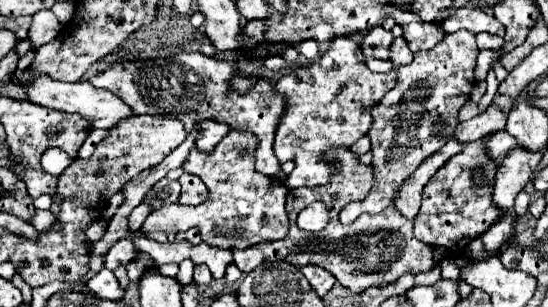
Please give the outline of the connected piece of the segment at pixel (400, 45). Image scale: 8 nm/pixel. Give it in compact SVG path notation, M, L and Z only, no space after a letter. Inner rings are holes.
M395 38L393 48L389 50L389 62L393 66L405 66L405 64L413 62L413 54L409 52L409 46L405 44L403 38Z

